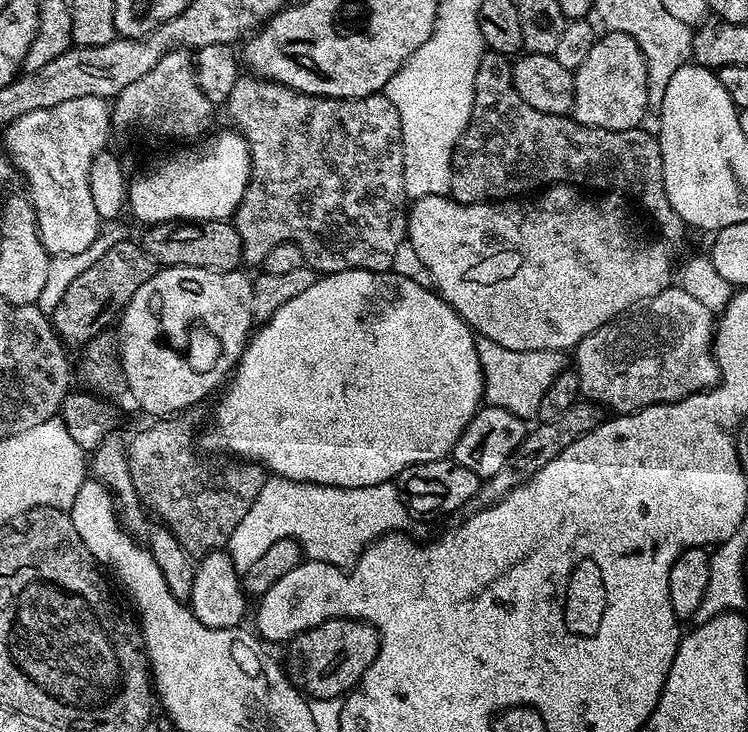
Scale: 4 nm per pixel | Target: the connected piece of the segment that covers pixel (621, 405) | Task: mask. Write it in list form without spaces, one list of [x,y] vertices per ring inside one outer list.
[[[669,286],[654,298],[643,300],[633,308],[606,322],[594,334],[576,345],[574,370],[580,379],[583,399],[599,404],[616,414],[636,412],[652,404],[682,400],[694,392],[705,391],[721,379],[722,371],[712,357],[712,320],[714,314],[679,286]]]

